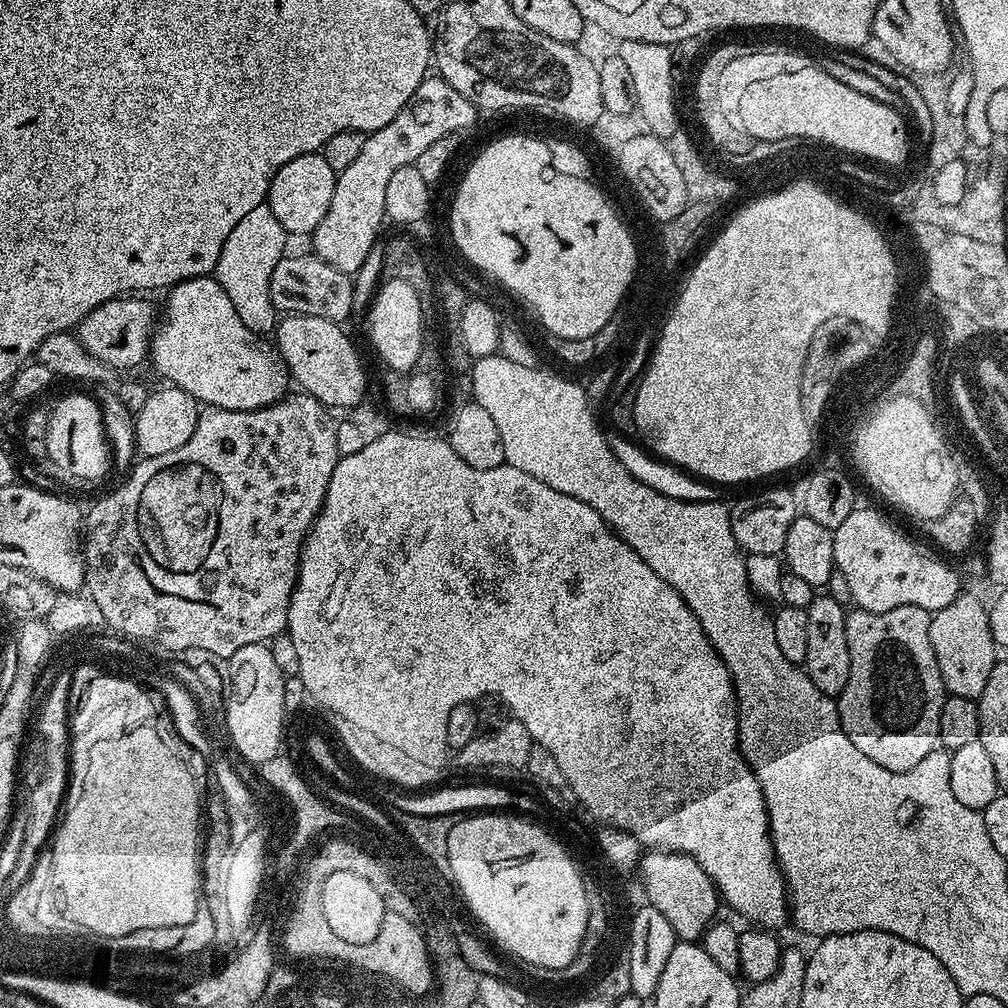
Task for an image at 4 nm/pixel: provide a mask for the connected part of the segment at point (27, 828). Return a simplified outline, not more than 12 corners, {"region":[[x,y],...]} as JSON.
{"region":[[60,670],[22,760],[24,824],[7,891],[33,875],[70,775],[69,690]]}

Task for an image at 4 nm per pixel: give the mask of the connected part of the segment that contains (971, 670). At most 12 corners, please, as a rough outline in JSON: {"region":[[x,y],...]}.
{"region":[[986,604],[933,615],[945,693],[979,700],[998,663]]}

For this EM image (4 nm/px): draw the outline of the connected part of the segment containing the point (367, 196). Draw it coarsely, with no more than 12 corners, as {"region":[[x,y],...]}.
{"region":[[429,74],[338,173],[311,251],[349,274],[386,224],[386,185],[478,109]]}

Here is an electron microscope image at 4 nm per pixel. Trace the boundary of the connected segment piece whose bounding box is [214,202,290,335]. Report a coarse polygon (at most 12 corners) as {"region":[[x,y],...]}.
{"region":[[265,202],[223,243],[215,279],[251,332],[278,313],[270,277],[290,240]]}

